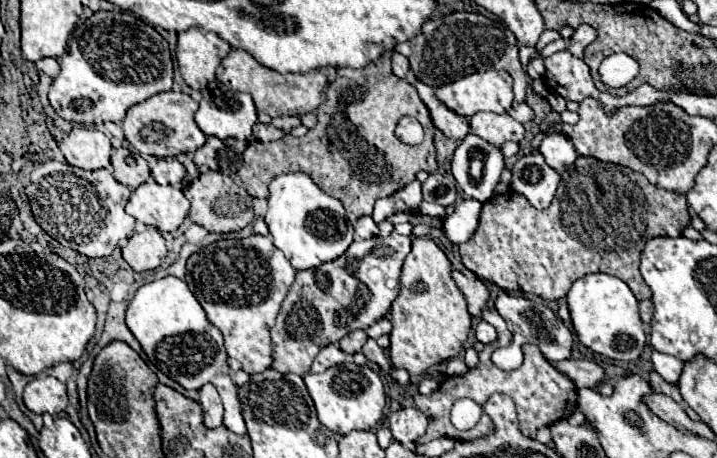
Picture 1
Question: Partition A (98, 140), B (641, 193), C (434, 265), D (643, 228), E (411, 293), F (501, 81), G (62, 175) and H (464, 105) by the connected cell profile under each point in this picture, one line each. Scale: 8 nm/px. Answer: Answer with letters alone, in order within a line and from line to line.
A
B D
C E
F H
G

